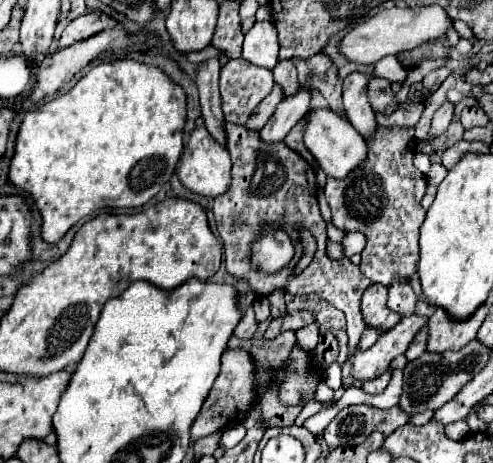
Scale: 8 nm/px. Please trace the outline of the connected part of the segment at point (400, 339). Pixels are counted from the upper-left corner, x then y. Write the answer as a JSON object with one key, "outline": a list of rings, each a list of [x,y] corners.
{"outline":[[[419,314],[405,316],[395,328],[381,334],[379,340],[369,350],[351,356],[343,364],[343,388],[345,390],[351,388],[355,380],[359,382],[373,380],[381,376],[385,370],[389,370],[391,360],[407,350],[417,330],[425,324],[427,324],[425,316],[419,316]]]}

